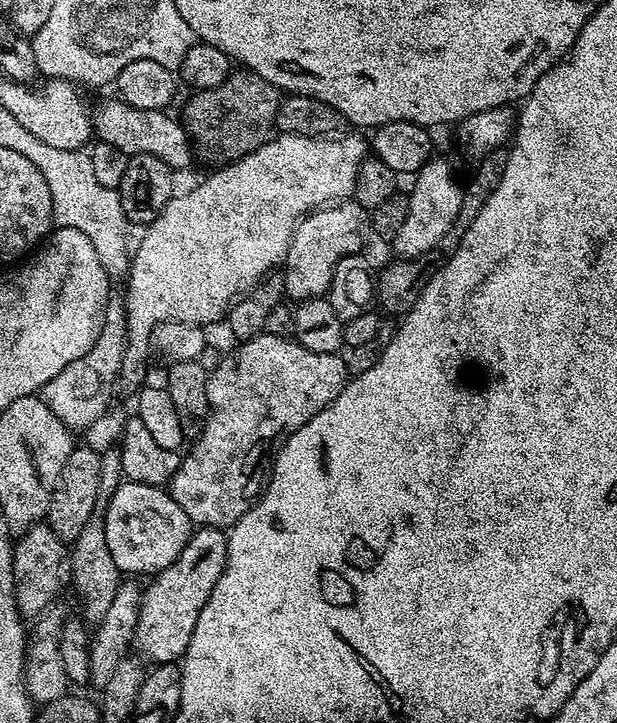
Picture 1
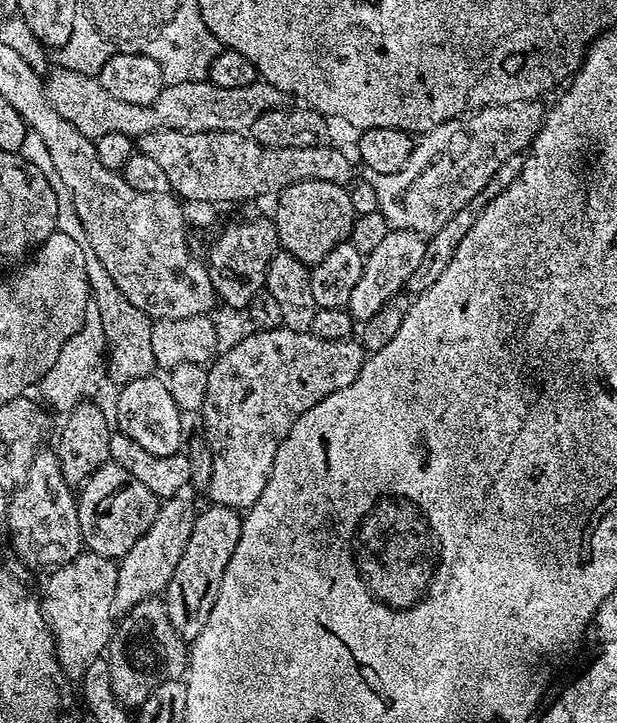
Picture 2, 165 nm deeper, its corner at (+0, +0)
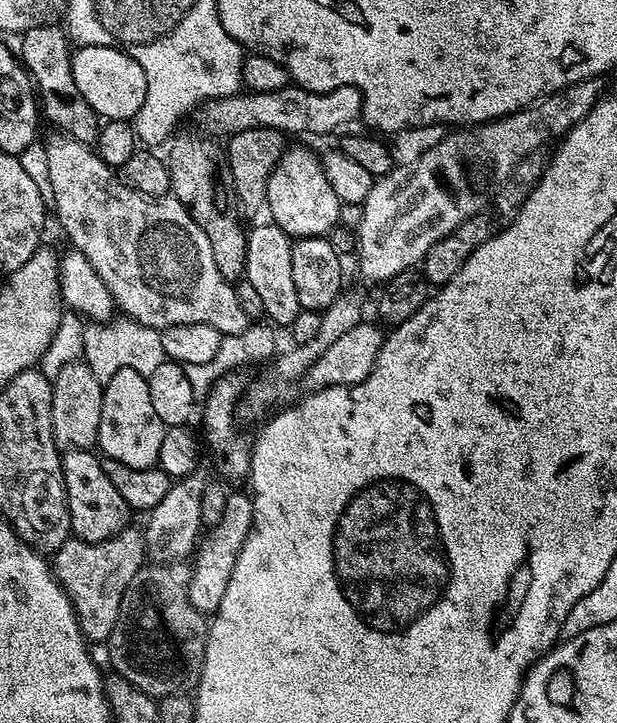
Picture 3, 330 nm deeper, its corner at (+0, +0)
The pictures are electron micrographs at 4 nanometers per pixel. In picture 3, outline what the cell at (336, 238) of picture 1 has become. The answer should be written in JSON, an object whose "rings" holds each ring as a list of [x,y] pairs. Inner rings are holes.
{"rings":[[[289,147],[280,156],[276,169],[268,179],[266,209],[271,223],[277,224],[287,236],[327,237],[332,229],[340,224],[340,199],[334,194],[324,173],[324,165],[319,155],[315,156],[308,148]]]}

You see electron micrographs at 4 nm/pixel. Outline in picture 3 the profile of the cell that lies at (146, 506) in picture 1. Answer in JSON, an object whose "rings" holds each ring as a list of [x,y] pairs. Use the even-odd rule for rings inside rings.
{"rings":[[[68,450],[63,453],[64,485],[70,510],[72,536],[86,542],[102,542],[117,536],[123,528],[129,527],[130,509],[126,498],[118,494],[114,482],[106,474],[101,457],[92,450]]]}

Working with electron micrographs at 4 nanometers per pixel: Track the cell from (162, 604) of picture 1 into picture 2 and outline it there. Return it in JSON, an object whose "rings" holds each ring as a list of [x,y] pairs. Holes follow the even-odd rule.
{"rings":[[[213,503],[207,507],[197,511],[190,542],[186,542],[186,550],[182,550],[178,566],[174,566],[174,578],[170,578],[162,593],[166,614],[176,634],[185,642],[195,640],[202,626],[206,626],[214,598],[218,598],[218,586],[222,586],[222,574],[226,574],[226,566],[234,554],[234,546],[238,546],[244,525],[241,513],[235,508]]]}

